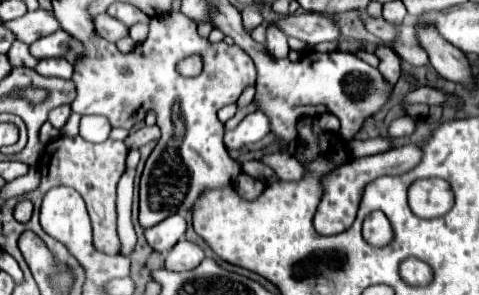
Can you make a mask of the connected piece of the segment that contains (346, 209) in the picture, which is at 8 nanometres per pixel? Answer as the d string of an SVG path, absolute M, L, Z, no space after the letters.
M410 143L410 145L398 147L398 149L390 149L386 153L352 159L350 163L338 167L332 175L328 175L324 179L324 197L322 197L322 203L320 203L320 207L316 211L316 217L314 217L316 231L322 233L322 235L334 235L334 233L346 231L354 223L364 185L374 181L376 177L382 177L382 175L402 175L404 171L408 173L410 169L414 169L420 163L420 157L422 157L420 145Z

